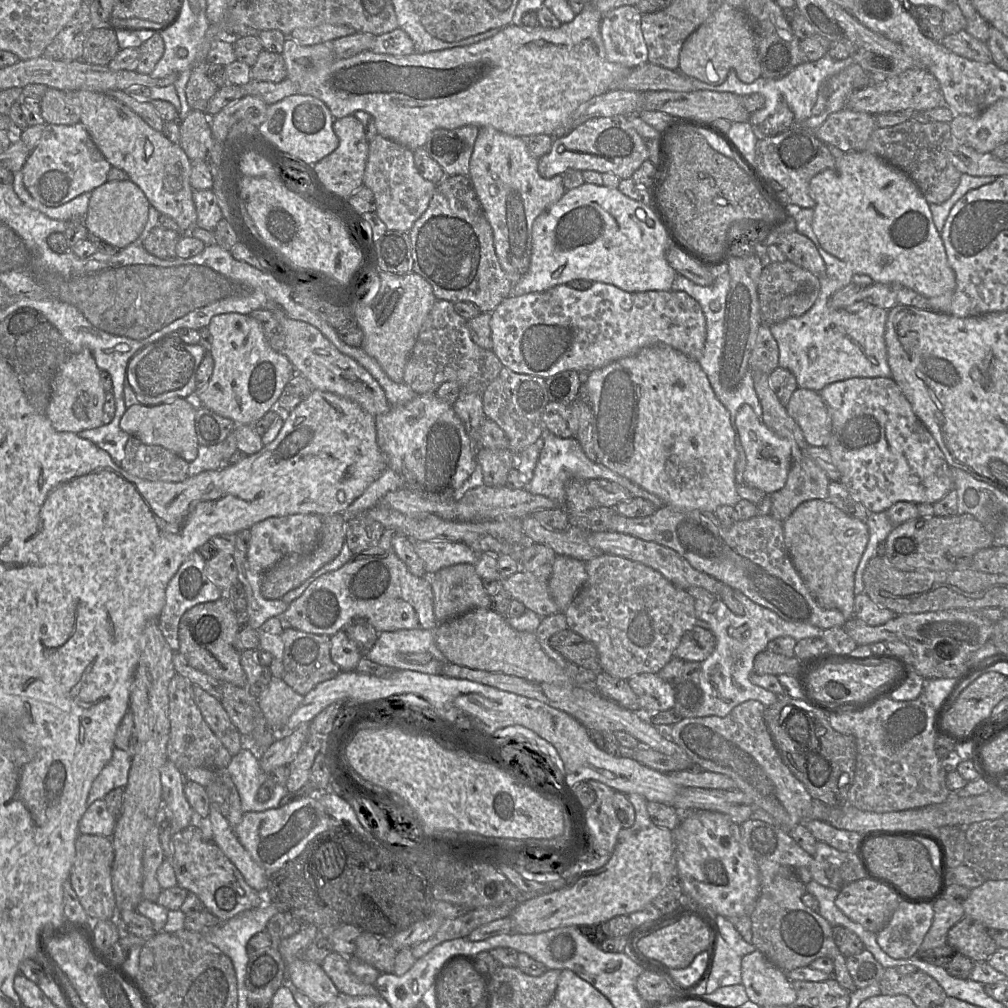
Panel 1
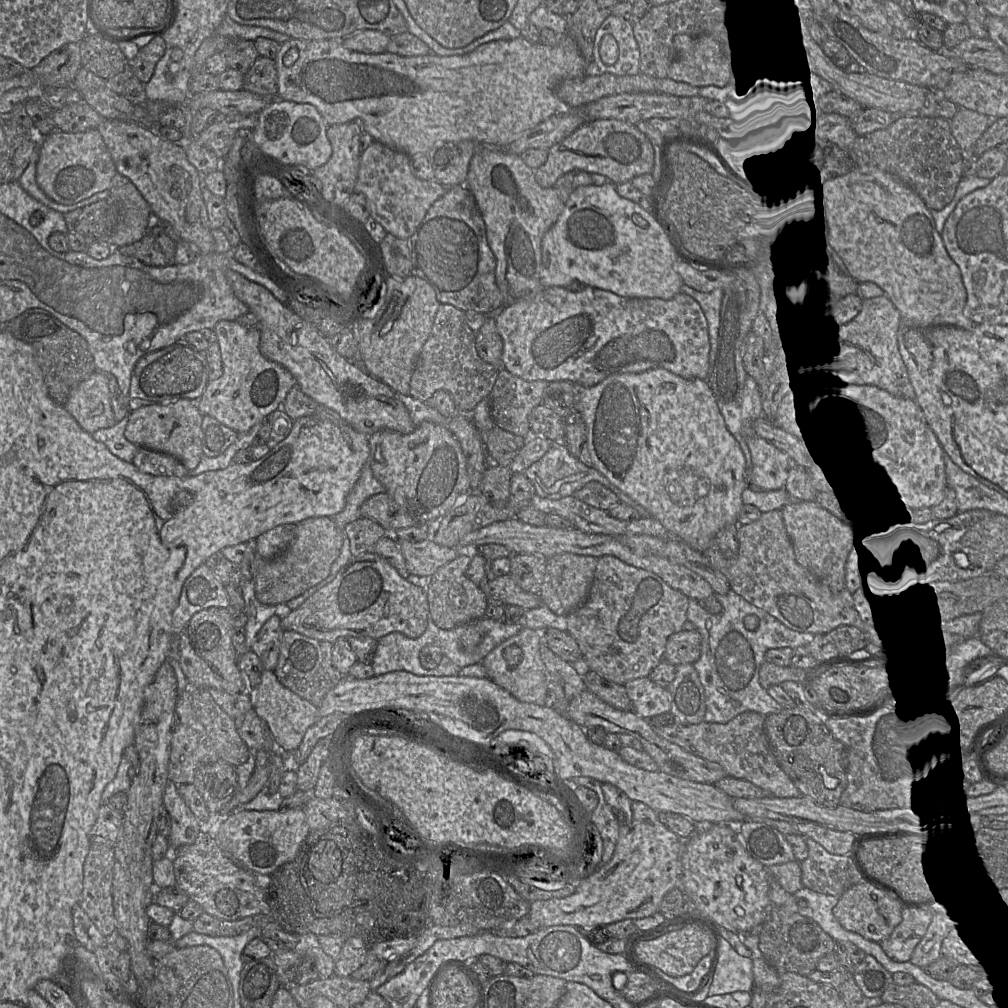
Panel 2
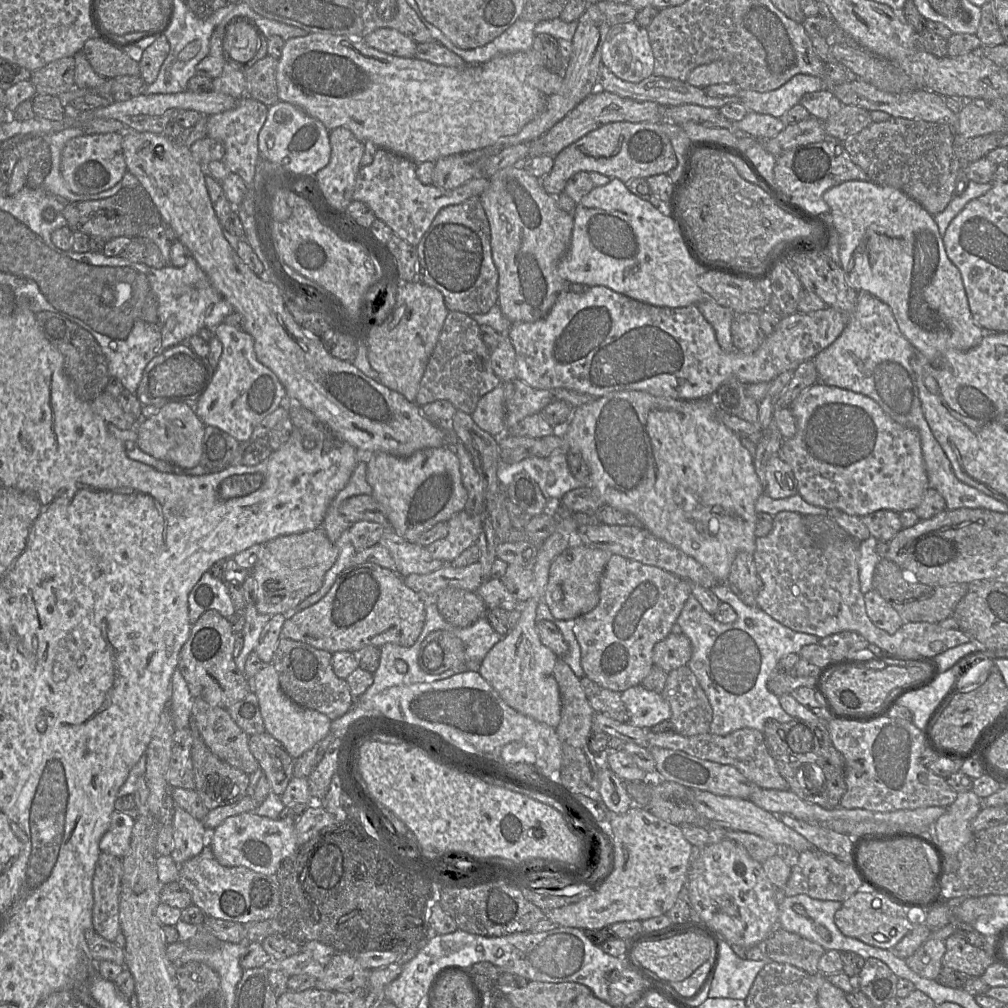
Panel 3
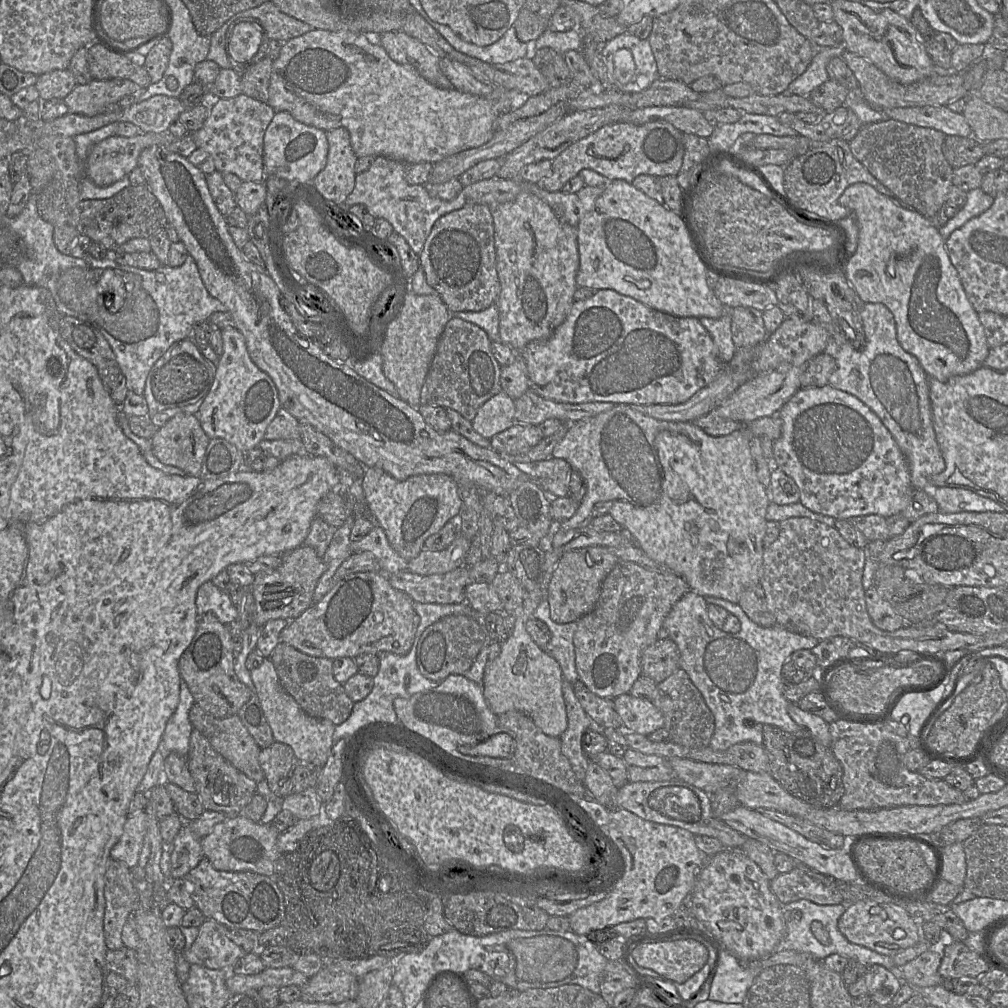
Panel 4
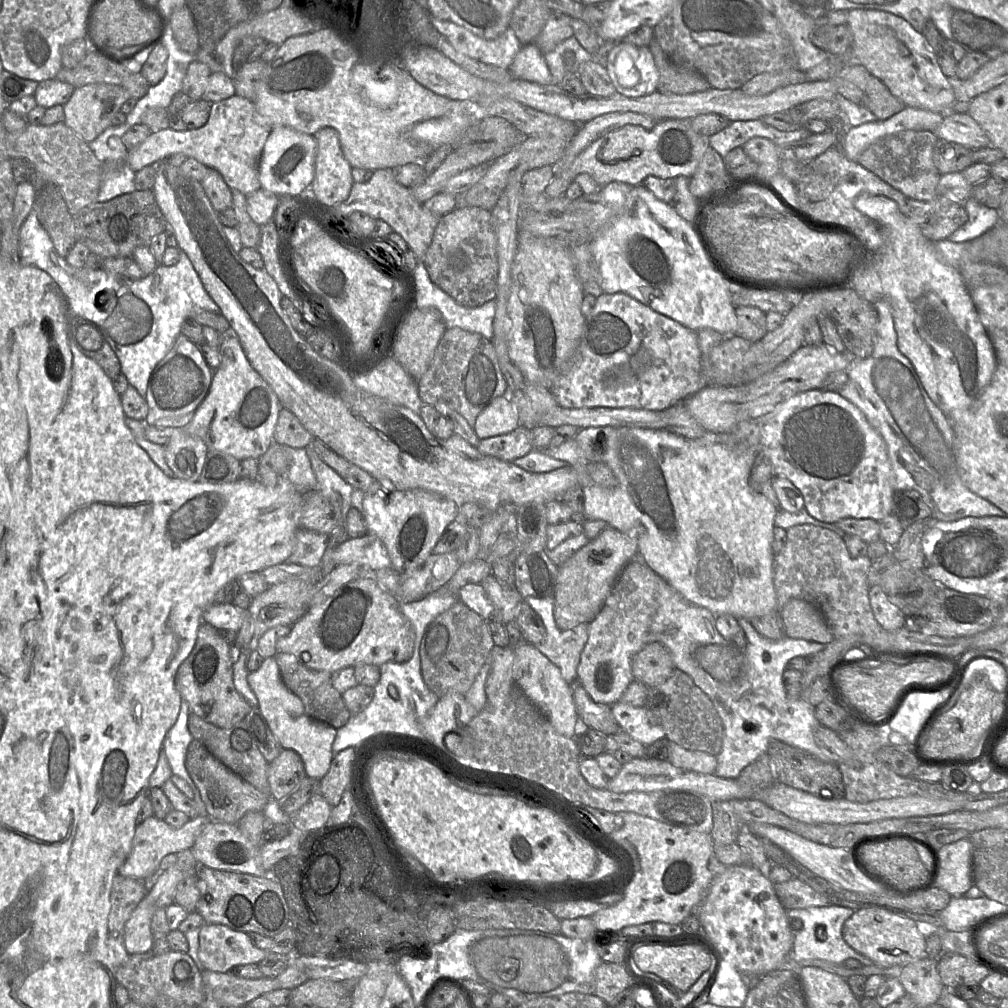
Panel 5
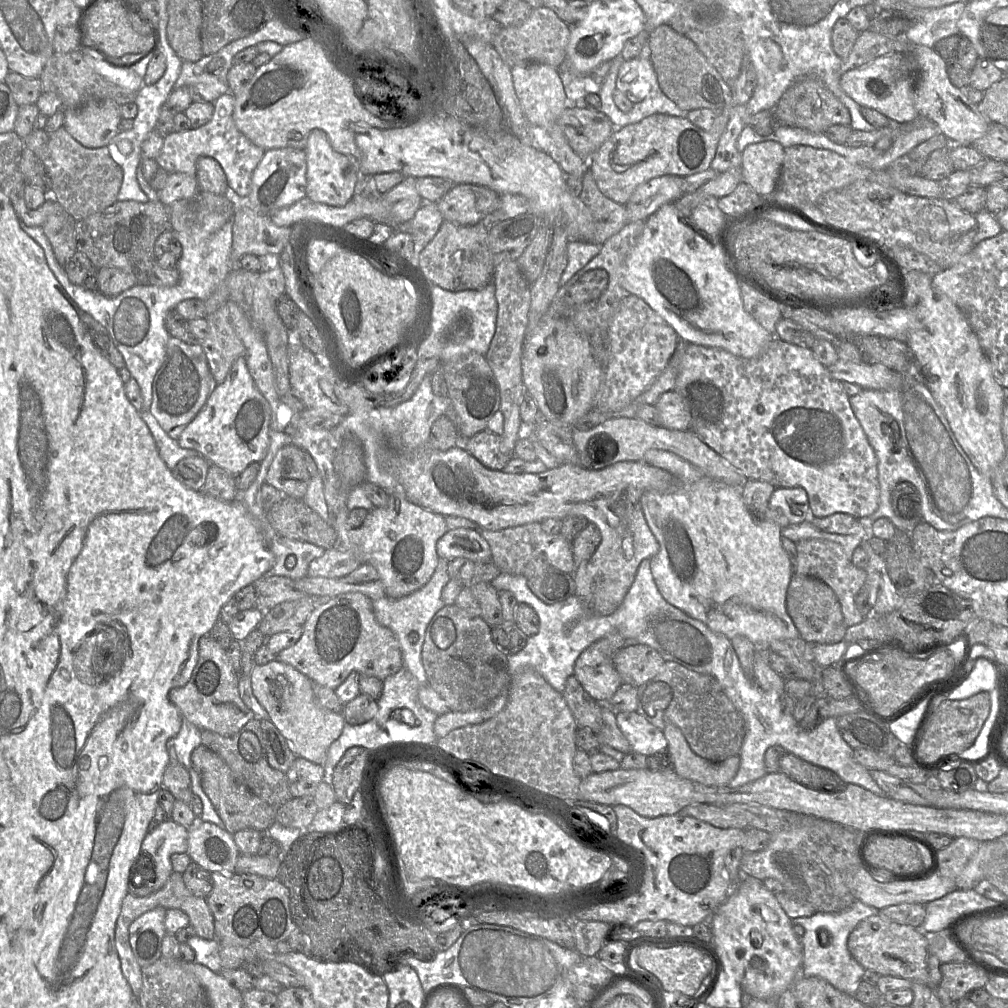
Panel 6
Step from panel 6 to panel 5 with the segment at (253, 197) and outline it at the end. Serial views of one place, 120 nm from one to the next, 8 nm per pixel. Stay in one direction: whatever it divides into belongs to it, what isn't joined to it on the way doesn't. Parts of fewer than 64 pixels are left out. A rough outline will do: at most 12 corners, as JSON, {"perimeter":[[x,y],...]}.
{"perimeter":[[276,126],[259,163],[261,188],[285,198],[309,190],[313,135]]}

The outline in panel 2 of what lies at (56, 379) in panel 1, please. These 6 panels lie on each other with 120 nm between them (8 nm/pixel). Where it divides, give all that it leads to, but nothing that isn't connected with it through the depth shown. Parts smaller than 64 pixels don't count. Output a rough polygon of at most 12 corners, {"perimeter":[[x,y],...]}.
{"perimeter":[[106,375],[71,389],[64,407],[91,434],[116,424]]}

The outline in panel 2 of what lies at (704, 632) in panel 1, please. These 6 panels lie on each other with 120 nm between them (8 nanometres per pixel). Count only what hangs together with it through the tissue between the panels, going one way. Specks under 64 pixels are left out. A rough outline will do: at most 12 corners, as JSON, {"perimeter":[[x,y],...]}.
{"perimeter":[[696,629],[672,634],[663,659],[675,666],[701,655]]}

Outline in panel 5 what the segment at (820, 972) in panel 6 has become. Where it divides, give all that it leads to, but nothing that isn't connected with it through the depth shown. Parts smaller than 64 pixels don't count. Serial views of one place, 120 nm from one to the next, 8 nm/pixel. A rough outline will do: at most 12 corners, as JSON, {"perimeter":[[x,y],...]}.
{"perimeter":[[851,908],[787,910],[794,931],[790,965],[807,959],[874,964],[843,939]]}

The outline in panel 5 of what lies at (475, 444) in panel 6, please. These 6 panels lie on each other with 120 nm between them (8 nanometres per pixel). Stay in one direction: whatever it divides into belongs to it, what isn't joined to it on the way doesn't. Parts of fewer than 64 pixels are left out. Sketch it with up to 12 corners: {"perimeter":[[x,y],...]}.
{"perimeter":[[531,430],[480,439],[483,455],[512,462],[533,449]]}

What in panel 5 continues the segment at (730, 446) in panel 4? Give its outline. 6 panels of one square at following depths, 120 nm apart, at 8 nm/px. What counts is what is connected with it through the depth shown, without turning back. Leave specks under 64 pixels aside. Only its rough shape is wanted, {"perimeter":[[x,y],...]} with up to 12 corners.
{"perimeter":[[623,425],[583,520],[716,617],[778,611],[756,452]]}

